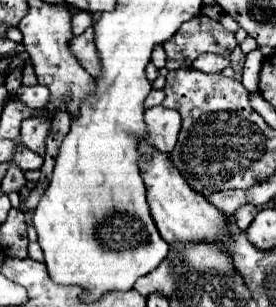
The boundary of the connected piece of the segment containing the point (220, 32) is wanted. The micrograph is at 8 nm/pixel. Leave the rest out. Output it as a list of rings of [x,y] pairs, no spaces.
[[[197,16],[179,28],[179,32],[163,44],[167,54],[167,70],[189,68],[191,62],[205,54],[221,54],[227,56],[237,48],[237,40],[233,32],[227,32],[219,20],[211,20],[207,16]]]

